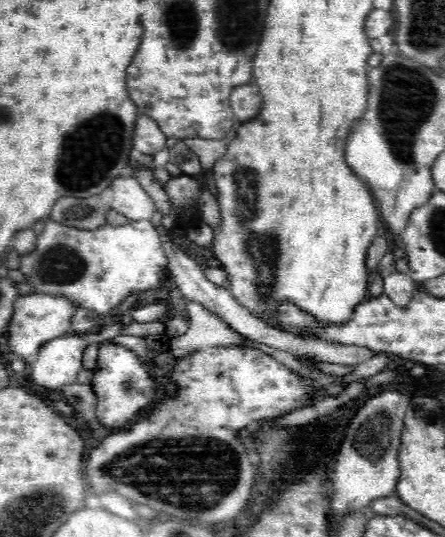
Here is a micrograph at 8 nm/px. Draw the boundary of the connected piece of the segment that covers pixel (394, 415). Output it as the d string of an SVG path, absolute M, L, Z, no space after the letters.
M382 391L377 395L373 395L357 411L347 428L334 462L332 510L335 511L335 514L341 515L342 512L357 510L360 506L369 505L375 498L396 495L395 486L397 486L400 476L401 432L410 402L409 397L400 391Z

